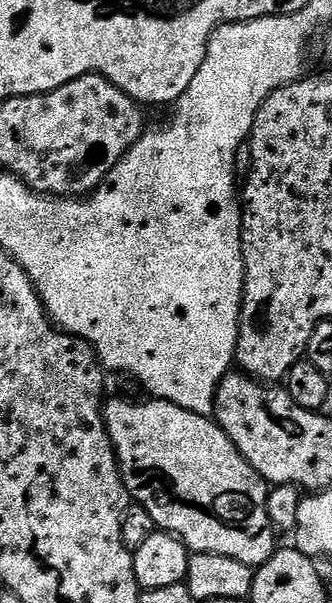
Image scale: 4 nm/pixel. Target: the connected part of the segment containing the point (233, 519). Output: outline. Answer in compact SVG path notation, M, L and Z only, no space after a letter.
M108 399L103 406L103 421L119 459L119 473L128 497L149 510L156 529L176 536L192 553L221 554L252 566L266 562L277 551L276 533L268 527L267 481L253 470L211 416L193 414L164 400L143 399L147 400Z

